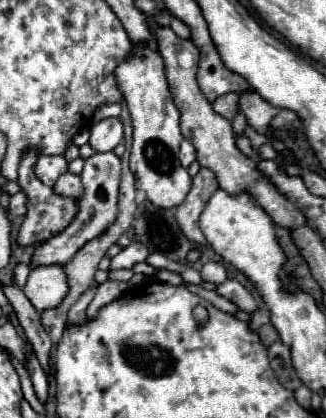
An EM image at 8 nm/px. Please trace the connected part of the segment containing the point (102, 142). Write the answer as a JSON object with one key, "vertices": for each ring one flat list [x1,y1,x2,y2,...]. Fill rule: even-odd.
{"vertices":[[107,118,89,128,89,144,95,152,111,152,123,140,123,126,117,118]]}

